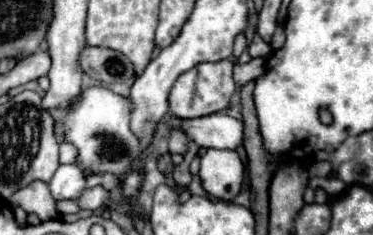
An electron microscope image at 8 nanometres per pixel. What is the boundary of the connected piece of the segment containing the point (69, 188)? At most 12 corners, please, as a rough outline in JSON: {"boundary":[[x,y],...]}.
{"boundary":[[59,165],[49,187],[55,199],[77,199],[85,173]]}

